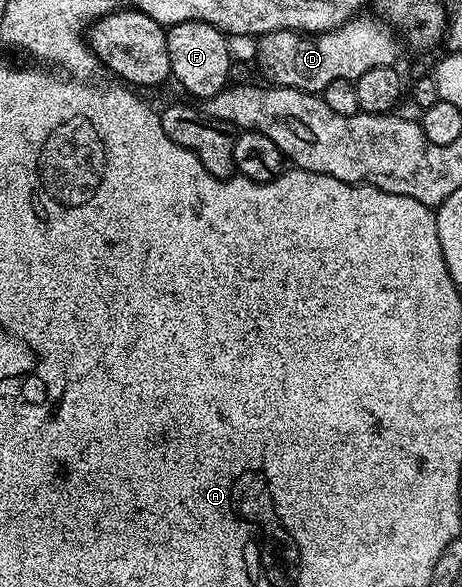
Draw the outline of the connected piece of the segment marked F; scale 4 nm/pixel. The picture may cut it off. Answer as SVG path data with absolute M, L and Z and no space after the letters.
M184 22L168 27L165 31L169 53L169 73L172 81L178 82L189 94L198 100L215 96L230 85L229 42L221 31L206 22Z

